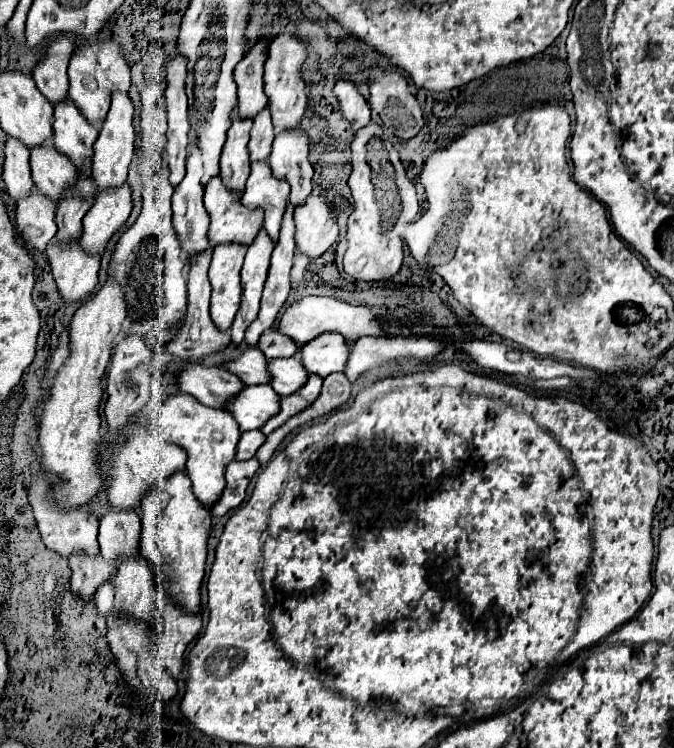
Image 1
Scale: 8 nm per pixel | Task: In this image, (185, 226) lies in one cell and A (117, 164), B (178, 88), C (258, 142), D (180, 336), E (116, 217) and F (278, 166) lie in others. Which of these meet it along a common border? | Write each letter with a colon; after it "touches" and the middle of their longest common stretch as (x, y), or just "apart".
A: apart
B: touches (185, 164)
C: apart
D: touches (198, 252)
E: apart
F: apart

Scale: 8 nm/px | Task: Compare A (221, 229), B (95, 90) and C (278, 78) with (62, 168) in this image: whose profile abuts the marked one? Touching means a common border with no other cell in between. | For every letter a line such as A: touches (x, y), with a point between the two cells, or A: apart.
A: apart
B: apart
C: apart

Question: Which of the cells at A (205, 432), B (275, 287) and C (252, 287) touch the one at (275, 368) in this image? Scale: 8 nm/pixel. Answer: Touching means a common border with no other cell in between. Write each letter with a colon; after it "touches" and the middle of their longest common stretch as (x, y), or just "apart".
A: apart
B: apart
C: apart

